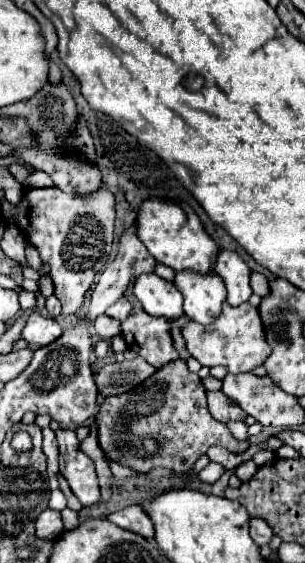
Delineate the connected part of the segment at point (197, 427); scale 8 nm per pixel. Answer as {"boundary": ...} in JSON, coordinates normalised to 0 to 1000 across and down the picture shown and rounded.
{"boundary":[[[600,639],[554,643],[462,686],[397,703],[344,707],[311,750],[344,813],[443,838],[548,828],[580,842],[607,842],[685,792],[731,792],[757,803],[803,803],[816,796],[816,782],[777,782],[744,753],[711,750],[685,735],[659,671],[620,661]]]}

